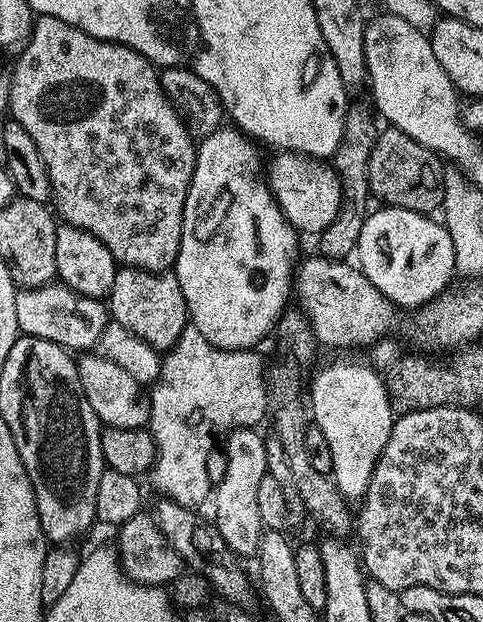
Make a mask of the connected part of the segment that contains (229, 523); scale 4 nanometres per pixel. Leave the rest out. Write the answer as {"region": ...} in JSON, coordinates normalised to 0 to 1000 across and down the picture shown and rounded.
{"region":[[[489,686],[470,698],[472,711],[460,715],[464,730],[468,732],[468,764],[460,764],[455,773],[443,780],[443,805],[447,799],[447,831],[443,841],[451,847],[451,854],[460,860],[460,867],[468,867],[468,873],[480,881],[482,889],[499,897],[511,899],[513,894],[528,891],[538,879],[538,863],[549,857],[547,842],[534,828],[534,777],[542,777],[542,770],[555,765],[551,719],[547,717],[549,704],[536,701],[522,690],[497,690]]]}

